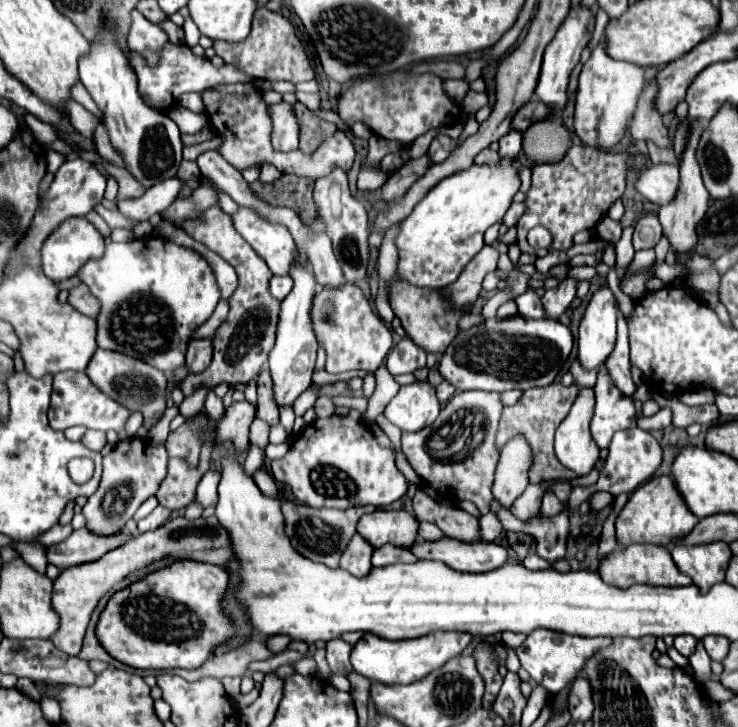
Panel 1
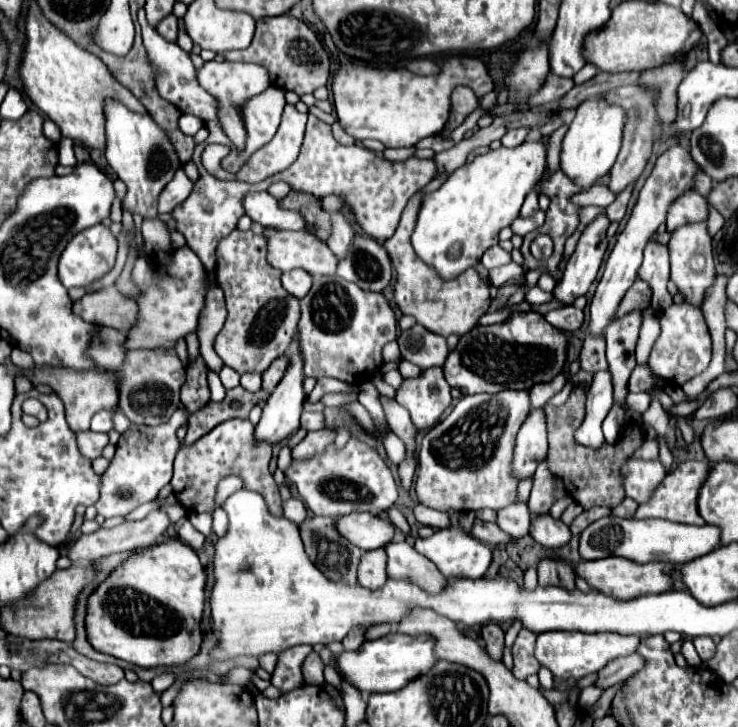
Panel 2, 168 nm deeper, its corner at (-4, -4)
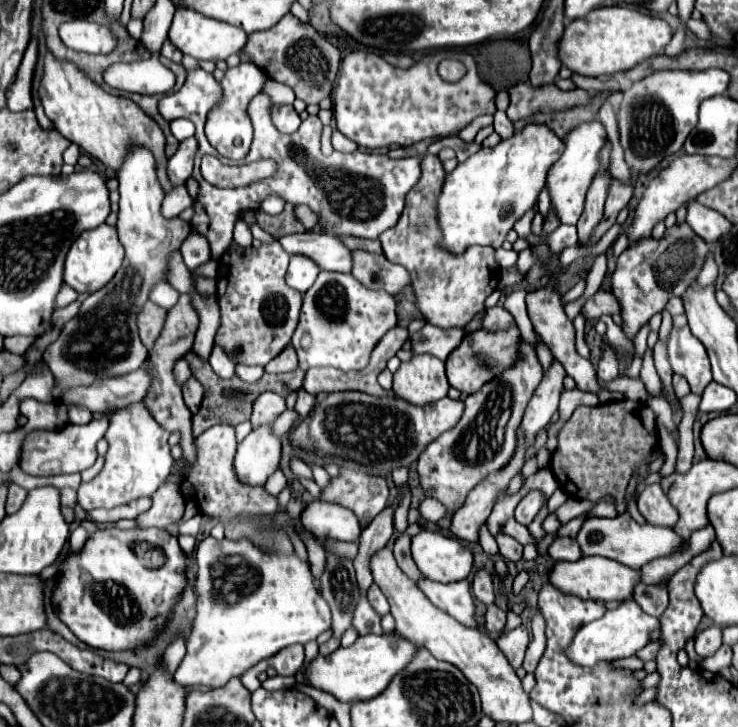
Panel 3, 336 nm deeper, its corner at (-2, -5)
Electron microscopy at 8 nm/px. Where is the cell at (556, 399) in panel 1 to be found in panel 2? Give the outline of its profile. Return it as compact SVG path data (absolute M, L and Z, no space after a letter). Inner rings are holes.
M574 388L564 406L560 406L560 408L554 408L550 404L544 406L546 418L548 418L548 442L550 442L548 468L554 476L562 478L566 492L584 510L590 510L592 506L614 508L626 498L626 494L622 492L622 472L620 472L622 460L628 460L632 456L632 452L642 446L644 428L640 428L640 426L626 428L624 426L622 436L614 444L604 442L602 448L596 448L596 450L586 448L582 444L574 444L574 428L578 428L578 424L582 424L582 416L586 414L584 402L586 402L584 388Z

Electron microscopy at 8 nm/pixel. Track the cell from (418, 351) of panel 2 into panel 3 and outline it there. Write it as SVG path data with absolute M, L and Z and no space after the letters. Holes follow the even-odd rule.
M426 323L420 331L410 335L412 351L416 355L434 355L440 361L446 361L446 357L460 345L464 337L464 329L440 329L436 325Z

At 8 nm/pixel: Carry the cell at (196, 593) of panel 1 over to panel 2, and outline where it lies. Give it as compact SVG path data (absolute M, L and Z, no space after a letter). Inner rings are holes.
M178 538L134 552L90 594L86 636L94 650L136 666L180 664L200 648L206 572L196 552Z

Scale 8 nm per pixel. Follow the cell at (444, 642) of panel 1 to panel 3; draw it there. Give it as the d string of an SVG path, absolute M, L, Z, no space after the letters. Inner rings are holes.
M392 635L358 637L356 643L352 643L350 647L338 647L328 657L318 655L308 665L306 681L308 685L314 685L326 693L332 693L338 701L344 701L344 703L374 699L378 693L382 693L390 685L394 675L398 675L402 669L408 667L416 651L418 647L402 637L392 637Z

